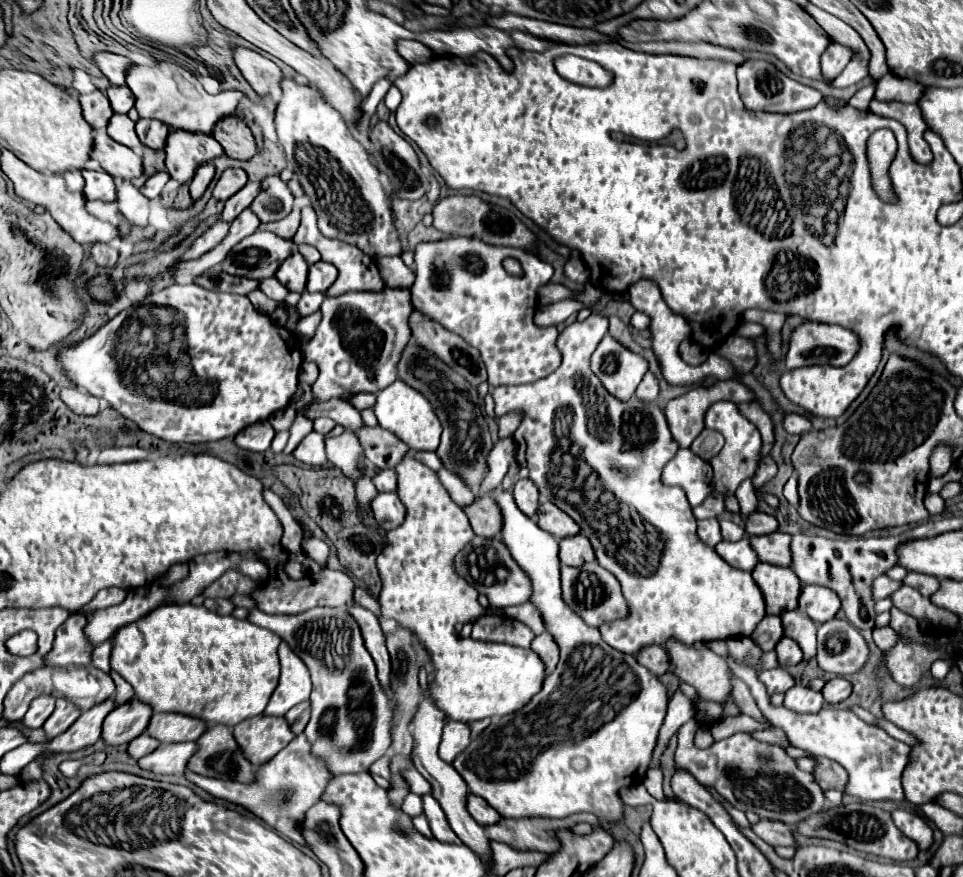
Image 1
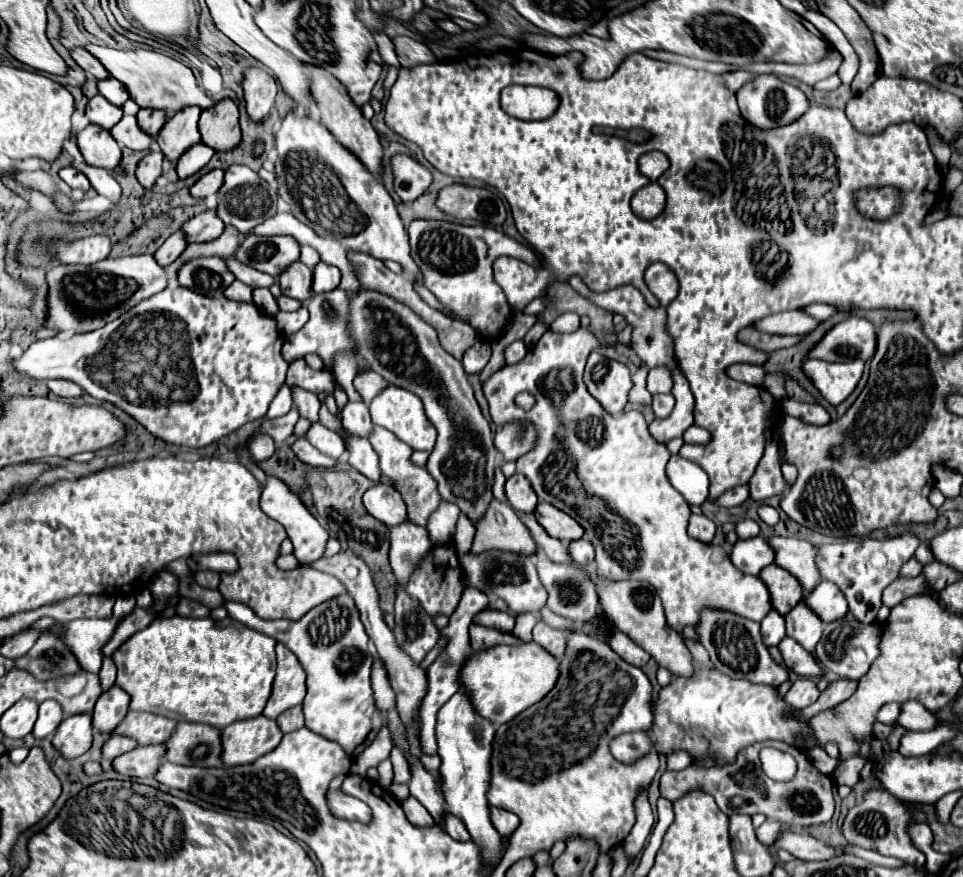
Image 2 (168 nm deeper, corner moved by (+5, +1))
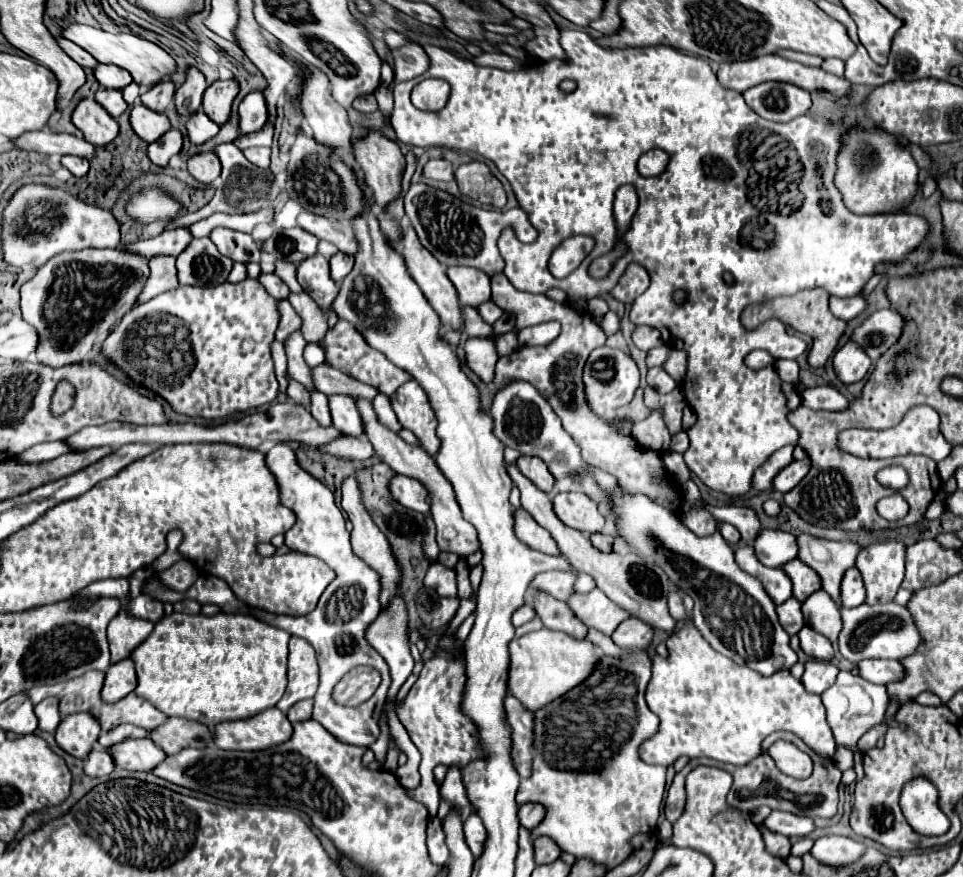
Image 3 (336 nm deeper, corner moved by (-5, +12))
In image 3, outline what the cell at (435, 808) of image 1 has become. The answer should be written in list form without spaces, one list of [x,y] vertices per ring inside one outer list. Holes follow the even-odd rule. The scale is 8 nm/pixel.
[[[471,812],[465,818],[465,838],[467,838],[467,846],[471,848],[475,858],[483,852],[485,836],[487,836],[487,832],[485,832],[485,826],[483,826],[481,818],[477,816],[477,812]]]

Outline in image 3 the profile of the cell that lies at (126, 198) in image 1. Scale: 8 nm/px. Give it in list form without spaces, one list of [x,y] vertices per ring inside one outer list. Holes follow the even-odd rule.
[[[49,130],[41,132],[27,132],[27,136],[21,136],[21,140],[15,142],[23,150],[39,150],[43,154],[57,154],[57,156],[79,156],[85,160],[95,158],[95,146],[85,142],[83,138],[71,136],[71,134],[55,134]]]

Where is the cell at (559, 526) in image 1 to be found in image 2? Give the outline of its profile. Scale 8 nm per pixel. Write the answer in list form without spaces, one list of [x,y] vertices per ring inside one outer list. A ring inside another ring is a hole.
[[[539,503],[535,509],[535,517],[551,537],[557,537],[565,543],[583,537],[583,527],[567,513],[553,507],[551,503]]]

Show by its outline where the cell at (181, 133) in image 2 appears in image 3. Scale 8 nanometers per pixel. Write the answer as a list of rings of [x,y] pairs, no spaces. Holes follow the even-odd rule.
[[[189,68],[185,84],[175,92],[175,108],[179,116],[193,116],[199,112],[203,102],[203,92],[207,84],[199,70]]]

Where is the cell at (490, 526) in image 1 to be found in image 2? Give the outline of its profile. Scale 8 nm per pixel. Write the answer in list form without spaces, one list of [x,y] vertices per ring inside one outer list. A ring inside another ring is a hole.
[[[493,501],[475,527],[477,533],[471,549],[473,553],[483,553],[489,549],[521,553],[527,557],[533,557],[537,553],[537,545],[531,533],[507,503]]]

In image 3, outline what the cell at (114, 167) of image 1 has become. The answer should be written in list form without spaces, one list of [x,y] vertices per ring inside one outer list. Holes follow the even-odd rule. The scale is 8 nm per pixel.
[[[81,100],[73,112],[73,124],[93,146],[105,146],[119,136],[117,122],[95,100]]]

